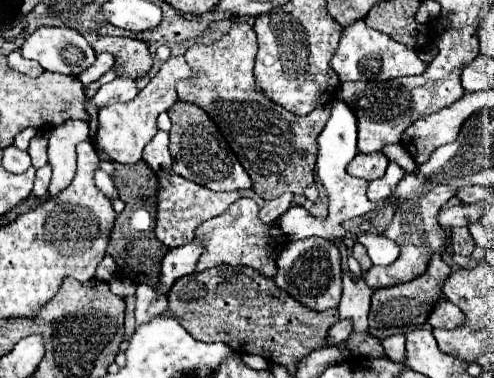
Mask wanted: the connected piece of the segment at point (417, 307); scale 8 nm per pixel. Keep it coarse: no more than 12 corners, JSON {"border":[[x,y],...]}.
{"border":[[436,254],[412,282],[372,294],[370,326],[424,324],[452,268]]}

